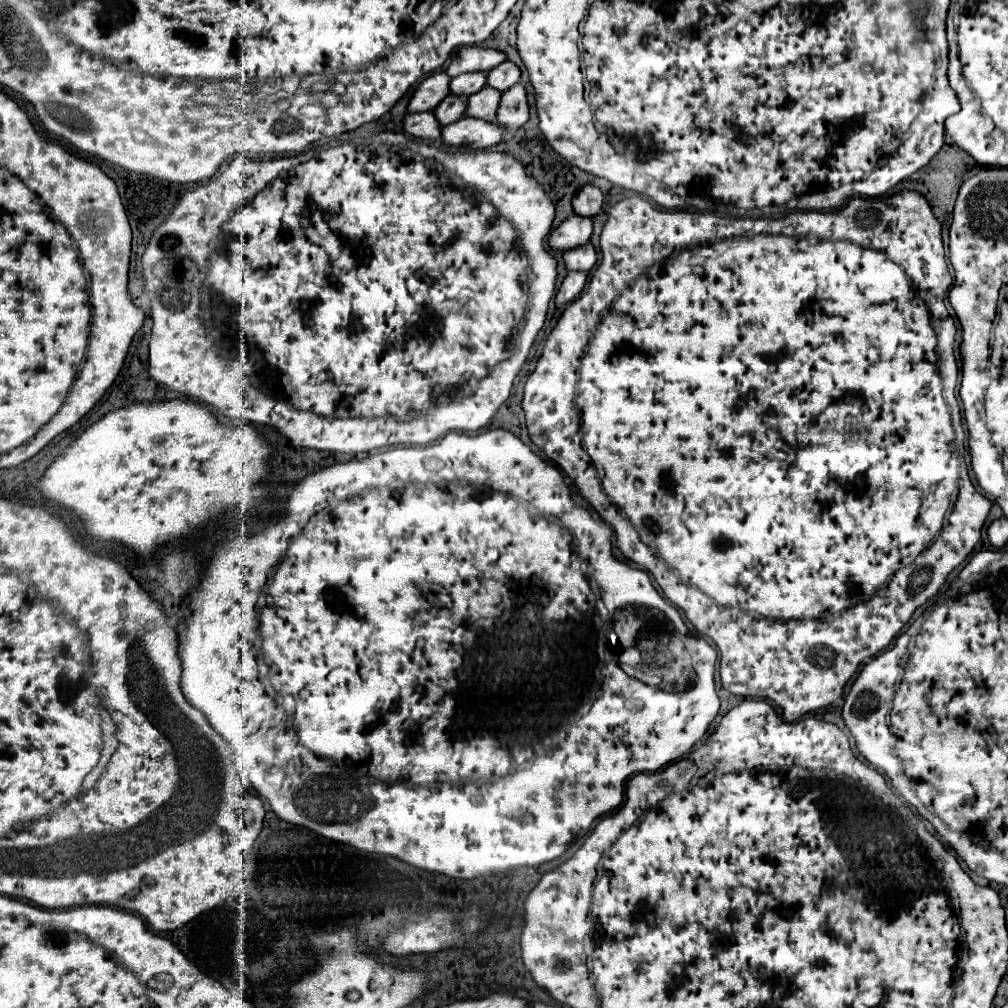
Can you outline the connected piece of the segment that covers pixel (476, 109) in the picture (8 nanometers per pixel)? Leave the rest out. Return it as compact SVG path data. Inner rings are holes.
M484 86L480 92L468 96L464 116L486 120L486 122L494 122L496 120L496 108L500 104L500 96L502 96L500 92Z

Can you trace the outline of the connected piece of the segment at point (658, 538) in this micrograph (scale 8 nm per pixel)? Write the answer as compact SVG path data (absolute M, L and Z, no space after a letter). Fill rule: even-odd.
M906 190L906 192L900 192L900 194L894 194L894 196L886 196L886 198L866 198L866 200L864 200L864 198L852 198L852 200L848 200L848 202L846 202L846 206L842 206L842 208L838 208L838 210L830 210L830 212L796 212L796 214L794 214L794 216L788 216L788 218L782 218L782 220L778 220L778 222L776 222L776 220L774 220L774 222L770 222L770 228L768 228L768 222L766 222L766 220L722 220L722 218L720 218L720 216L716 216L716 214L698 214L698 212L684 212L684 210L664 210L664 208L658 208L658 206L654 206L654 204L652 204L652 202L650 202L650 200L646 200L646 198L642 198L642 196L632 196L632 198L626 198L626 200L620 200L620 202L618 202L618 204L616 204L616 206L614 206L614 208L612 208L612 210L610 210L610 212L608 212L608 220L606 220L606 224L604 224L604 230L602 230L602 234L600 234L600 248L602 248L602 262L600 262L600 266L598 266L598 268L596 268L596 272L594 272L594 278L592 278L592 280L590 280L590 284L588 284L588 290L586 290L586 292L584 292L584 294L582 294L582 296L580 296L580 298L578 298L578 300L574 300L574 302L572 302L572 304L570 304L570 306L568 306L568 308L566 308L566 310L564 310L564 314L562 314L562 316L560 316L560 320L558 320L558 324L556 324L556 326L554 326L554 330L552 330L552 334L550 334L550 336L548 336L548 340L546 340L546 344L544 344L544 352L542 352L542 356L540 356L540 360L538 360L538 361L537 361L537 364L536 364L536 368L535 368L535 370L534 370L534 372L532 372L532 374L530 374L530 376L528 376L528 380L526 380L526 384L524 384L524 400L522 400L522 408L524 408L524 412L526 412L526 426L528 426L528 434L530 434L530 440L532 440L532 442L534 442L534 444L536 444L536 446L538 446L538 448L540 448L540 450L542 450L542 452L544 452L544 454L546 454L546 456L548 456L548 458L550 458L550 460L552 460L552 462L554 462L554 464L558 464L558 466L560 466L560 468L562 468L562 470L564 470L564 472L566 472L566 476L568 476L568 478L570 478L570 480L572 480L572 482L574 482L574 488L576 488L576 494L578 494L578 496L580 496L580 498L584 498L584 500L586 500L586 502L588 502L588 504L590 504L590 506L592 506L592 508L594 508L594 510L596 510L596 512L598 512L598 516L600 516L600 518L602 518L602 522L606 522L606 524L608 524L608 526L612 526L612 530L614 530L614 536L616 536L616 546L618 546L618 550L620 550L620 552L622 552L622 556L624 556L624 558L628 558L628 560L630 560L630 562L634 562L634 564L638 564L638 566L642 566L642 568L644 568L644 570L648 570L648 572L650 572L650 574L652 574L652 576L654 576L654 580L656 580L656 582L658 582L658 586L660 586L660 588L662 588L662 592L664 592L664 596L666 596L666 598L668 598L668 600L670 600L670 602L672 602L672 604L674 604L674 606L678 606L678 608L682 608L682 610L684 610L684 614L686 614L686 618L688 618L688 620L690 620L690 622L692 622L692 624L694 624L694 626L693 626L693 625L692 625L692 624L686 624L686 628L688 628L688 626L689 626L689 625L690 625L690 626L689 626L689 630L690 630L690 631L692 631L692 632L693 632L693 633L694 633L694 632L696 632L696 630L698 630L698 632L700 632L700 634L704 634L704 635L700 635L700 637L702 637L702 640L706 640L706 642L708 642L708 644L710 644L710 646L712 646L712 648L713 648L713 647L714 647L714 648L715 648L715 649L714 649L714 650L716 650L716 661L717 661L717 659L718 659L718 658L719 658L719 661L720 661L720 663L719 663L719 664L720 664L720 668L719 668L719 672L720 672L720 678L721 678L721 682L722 682L722 686L724 686L724 688L726 688L726 690L730 690L730 686L732 686L732 684L742 684L742 688L746 688L746 692L748 692L748 693L749 693L749 694L748 694L748 696L749 696L749 697L744 697L744 698L745 698L745 699L756 699L756 698L758 698L758 699L761 699L761 698L764 698L764 700L772 700L772 702L774 702L774 704L778 704L778 706L780 706L780 708L782 708L782 710L784 710L784 716L786 716L786 718L788 718L788 722L794 722L794 720L798 720L798 718L802 718L802 716L804 716L804 714L806 714L806 712L814 712L814 710L820 710L820 708L826 708L826 706L830 706L830 704L832 704L832 702L834 702L834 700L838 700L838 698L840 698L840 696L842 696L842 690L844 690L844 686L846 686L846 682L848 682L848 680L850 680L850 678L852 678L852 674L854 674L854 672L856 672L856 670L858 670L858 666L860 666L860 664L862 664L862 662L864 662L864 660L870 660L870 658L874 658L874 656L876 656L876 654L878 654L878 652L880 652L880 650L884 650L884 648L886 648L886 646L888 646L888 644L890 644L890 642L892 642L892 640L894 640L894 636L898 636L898 632L900 632L900 630L902 630L902 626L904 626L904 624L906 624L906 622L908 622L908 620L910 620L910 616L912 616L912 614L914 614L914 610L916 610L916 608L918 608L918 606L922 606L922 604L924 604L924 602L926 602L926 600L928 600L928 598L932 598L932 596L934 596L934 594L936 594L936 592L938 592L938 590L940 590L940 588L942 588L942 584L944 584L944 582L946 582L946 576L948 576L948 574L950 574L950 572L952 572L952 570L954 570L954 568L958 568L958 566L960 566L960 564L962 564L962 562L964 562L964 560L966 560L966 556L968 556L968 554L970 554L970 552L972 552L972 548L974 548L974 546L976 546L976 544L978 544L978 542L980 542L980 530L982 530L982 526L984 526L984 520L986 520L986 516L988 516L988 510L990 510L990 500L988 500L988 498L986 498L986 496L984 496L984 494L980 494L980 492L976 492L976 488L974 488L974 486L972 486L972 482L971 482L971 480L970 480L970 476L969 476L969 466L968 466L968 462L967 462L967 460L966 460L966 457L965 457L965 456L966 456L966 449L965 449L965 445L964 445L964 444L965 444L965 440L966 440L966 438L967 438L967 434L966 434L966 432L965 432L965 431L964 431L964 429L963 429L963 425L962 425L962 422L963 422L963 420L962 420L962 417L961 417L961 411L960 411L960 406L959 406L959 401L958 401L958 400L957 400L957 398L956 398L956 396L955 396L955 387L956 387L956 386L957 386L957 384L958 384L958 381L959 381L959 376L958 376L958 374L959 374L959 367L958 367L958 363L957 363L957 360L956 360L956 356L955 356L955 344L954 344L954 343L955 343L955 335L956 335L956 332L957 332L957 329L956 329L956 326L955 326L955 323L954 323L954 320L952 320L952 316L950 316L950 314L948 314L948 312L946 312L946 306L942 306L942 304L944 304L944 298L946 298L946 292L948 292L948 288L950 288L950 284L952 284L952 280L950 280L950 274L948 274L948 268L946 268L946 260L944 260L944 246L942 246L942 236L940 236L940 228L942 228L942 226L940 226L940 222L938 222L938 218L936 218L936 216L934 216L934 214L932 214L932 208L930 208L930 204L928 204L928 202L926 202L926 198L924 198L924 196L922 196L922 194L918 194L918 192L908 192L908 190ZM832 238L856 238L856 242L852 242L852 244L848 244L848 242L844 242L844 240L832 240ZM692 586L694 586L694 588L700 588L700 592L704 592L704 594L690 594L690 592L692 592ZM882 592L886 592L886 596L884 596L884 598L886 598L886 600L870 600L870 598L878 598L878 596L880 596L880 594L882 594ZM846 608L848 608L848 618L840 618L840 614L842 614L842 612L844 612L844 610L846 610Z

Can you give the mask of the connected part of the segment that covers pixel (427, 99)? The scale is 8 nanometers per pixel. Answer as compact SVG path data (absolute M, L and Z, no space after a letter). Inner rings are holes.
M444 72L430 74L414 90L406 110L408 112L430 112L430 110L434 110L448 96L448 82L450 82L450 78Z

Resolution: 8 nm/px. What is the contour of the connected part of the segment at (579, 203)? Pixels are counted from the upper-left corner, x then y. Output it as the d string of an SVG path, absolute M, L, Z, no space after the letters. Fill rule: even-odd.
M588 184L588 186L584 186L584 188L574 196L572 206L574 206L574 212L576 212L576 214L594 218L594 216L600 212L602 202L604 202L604 198L602 198L600 188Z

